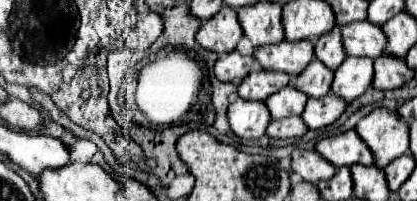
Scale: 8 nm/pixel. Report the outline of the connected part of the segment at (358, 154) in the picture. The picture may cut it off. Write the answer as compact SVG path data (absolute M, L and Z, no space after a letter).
M355 129L319 139L315 149L335 167L353 163L365 163L365 165L373 163L373 151L369 151L369 147L363 143L363 139L357 135Z

